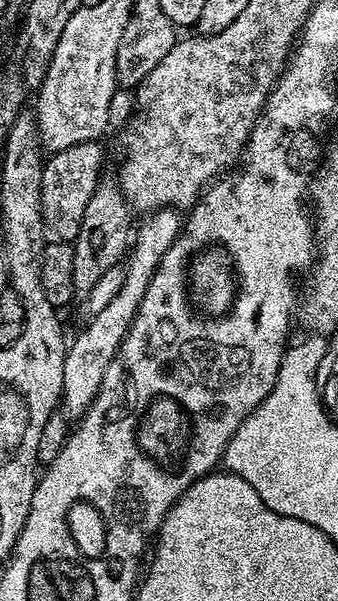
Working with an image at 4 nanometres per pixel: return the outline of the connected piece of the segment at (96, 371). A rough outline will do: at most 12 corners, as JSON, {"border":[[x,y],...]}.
{"border":[[174,208],[148,213],[117,296],[67,346],[61,406],[82,418],[145,288],[181,233]]}

